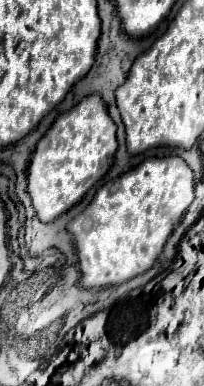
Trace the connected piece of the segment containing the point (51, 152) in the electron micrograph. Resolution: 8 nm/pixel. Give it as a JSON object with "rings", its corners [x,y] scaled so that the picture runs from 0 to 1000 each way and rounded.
{"rings":[[[431,246],[363,282],[304,293],[294,313],[275,308],[255,329],[225,339],[225,350],[186,365],[186,386],[167,391],[137,433],[137,500],[157,510],[157,531],[176,541],[186,567],[206,578],[245,578],[284,567],[304,552],[324,552],[333,541],[353,541],[529,448],[569,386],[578,386],[569,324],[539,308],[529,282],[490,246]]]}

